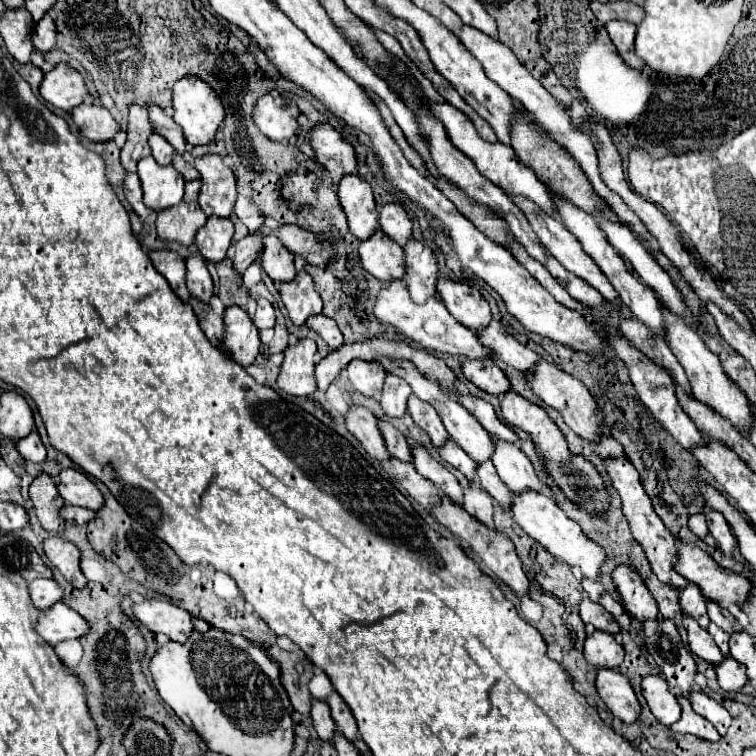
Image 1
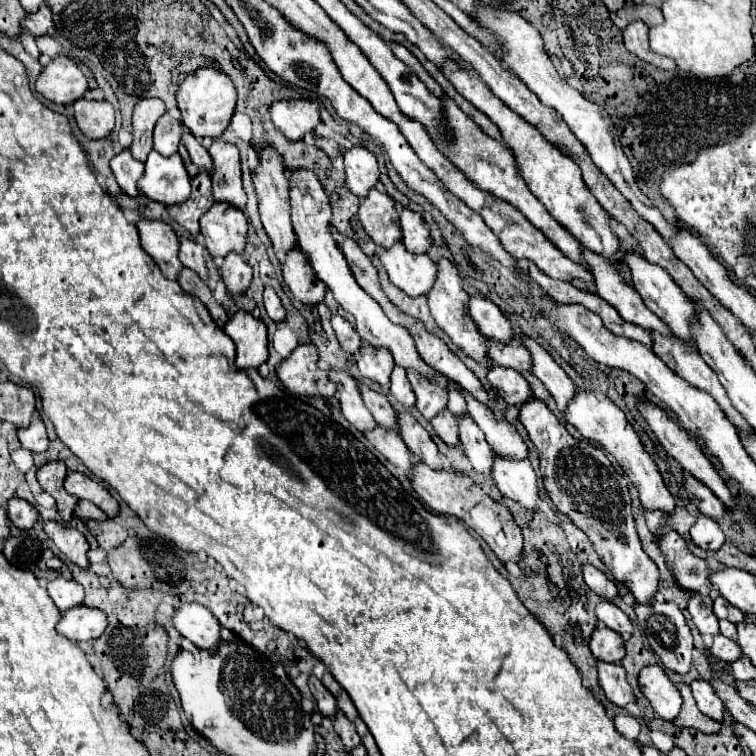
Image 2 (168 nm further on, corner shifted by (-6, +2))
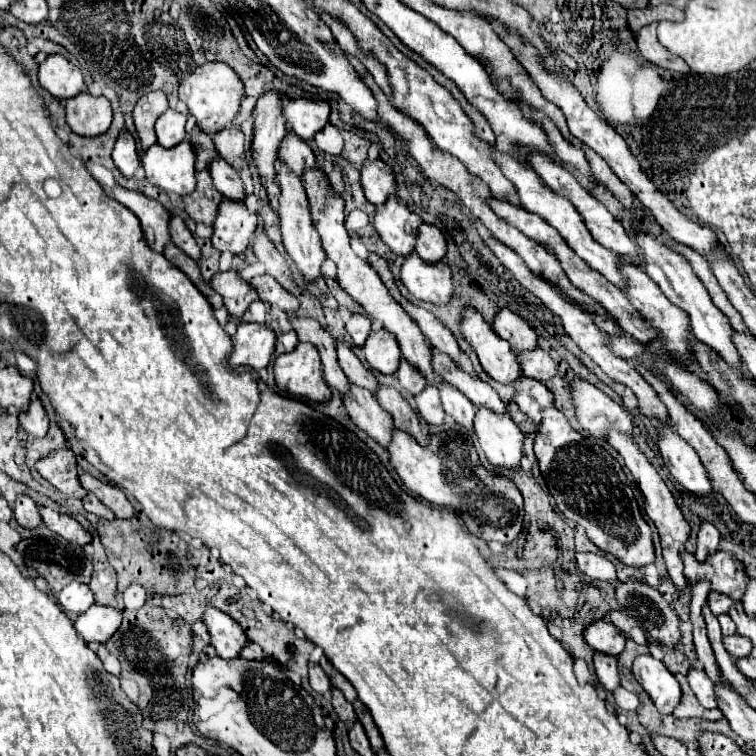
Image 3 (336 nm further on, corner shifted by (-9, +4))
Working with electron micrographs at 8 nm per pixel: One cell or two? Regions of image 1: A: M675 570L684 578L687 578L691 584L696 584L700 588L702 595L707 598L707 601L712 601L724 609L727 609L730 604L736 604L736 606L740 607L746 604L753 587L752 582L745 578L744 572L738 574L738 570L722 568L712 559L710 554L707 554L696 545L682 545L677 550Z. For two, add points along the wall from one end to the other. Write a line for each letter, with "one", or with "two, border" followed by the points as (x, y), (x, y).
A: one

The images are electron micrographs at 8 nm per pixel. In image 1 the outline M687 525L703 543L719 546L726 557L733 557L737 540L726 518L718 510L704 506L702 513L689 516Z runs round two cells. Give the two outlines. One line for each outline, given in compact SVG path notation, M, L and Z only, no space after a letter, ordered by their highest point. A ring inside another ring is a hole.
M704 506L702 513L706 518L708 531L716 539L717 546L726 557L733 557L732 553L735 551L737 540L726 522L726 518L718 510L713 510L710 507Z
M703 513L690 515L687 525L690 531L703 543L706 543L708 546L717 546L716 539L714 539L712 534L710 534L710 531L708 531L708 525Z

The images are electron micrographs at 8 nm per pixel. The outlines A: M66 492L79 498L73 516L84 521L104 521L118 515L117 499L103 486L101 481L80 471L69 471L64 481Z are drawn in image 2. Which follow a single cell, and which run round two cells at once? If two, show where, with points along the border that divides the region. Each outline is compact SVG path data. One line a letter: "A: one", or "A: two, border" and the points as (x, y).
A: two, border (79, 500), (91, 501), (109, 517)

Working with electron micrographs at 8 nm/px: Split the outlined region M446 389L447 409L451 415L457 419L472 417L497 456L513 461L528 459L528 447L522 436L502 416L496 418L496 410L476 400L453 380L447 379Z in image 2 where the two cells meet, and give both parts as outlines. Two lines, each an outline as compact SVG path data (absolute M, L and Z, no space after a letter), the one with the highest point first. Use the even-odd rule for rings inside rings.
M447 379L447 409L455 418L461 419L462 417L469 417L466 400L464 399L463 392L460 385L454 383L453 380Z
M461 389L461 391L466 400L469 417L472 417L478 428L482 430L492 451L497 456L513 461L528 459L528 447L518 430L502 416L498 415L499 418L496 418L494 416L496 410L492 407L482 404L465 390Z

